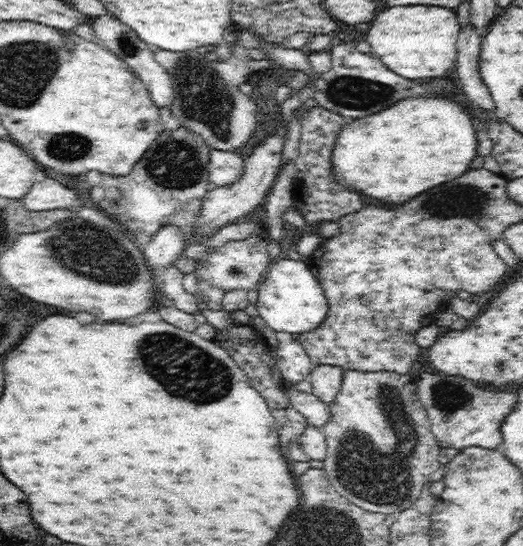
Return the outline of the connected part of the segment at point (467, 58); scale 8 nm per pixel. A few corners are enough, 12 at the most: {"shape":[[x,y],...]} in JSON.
{"shape":[[470,23],[457,43],[453,75],[467,99],[493,114],[495,103],[479,71],[487,31]]}

